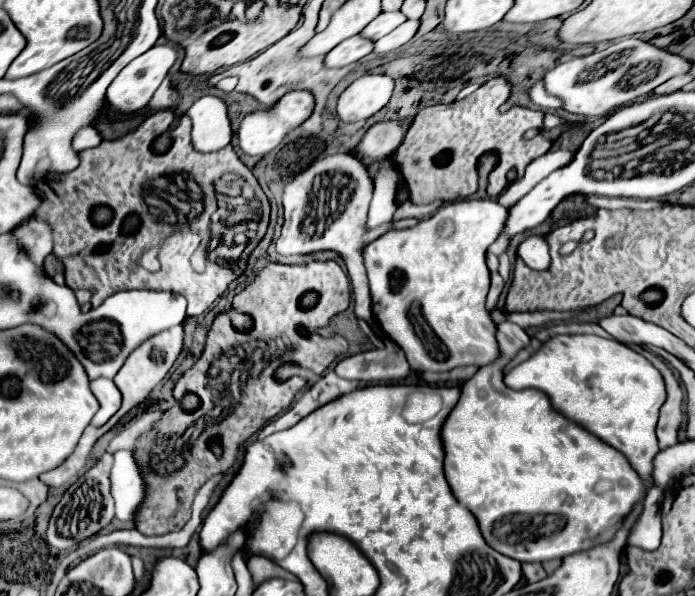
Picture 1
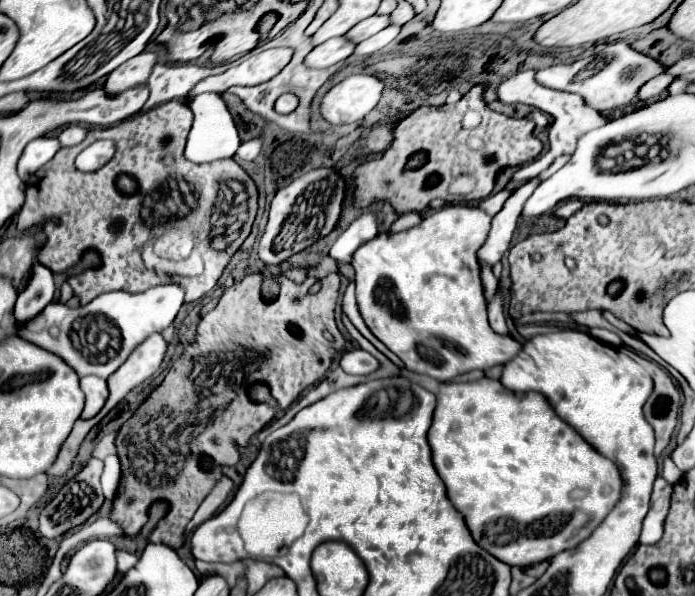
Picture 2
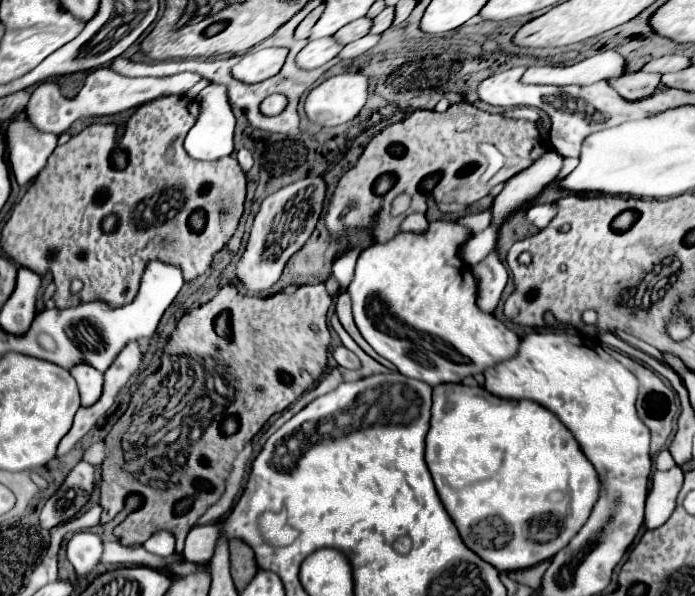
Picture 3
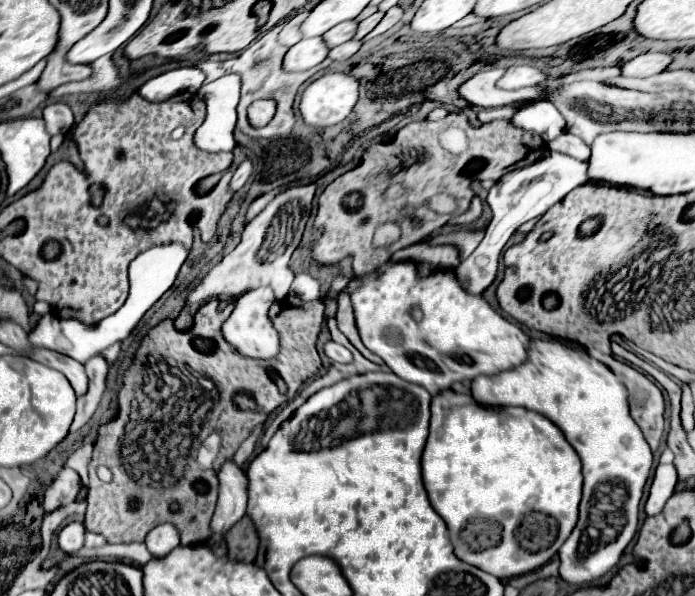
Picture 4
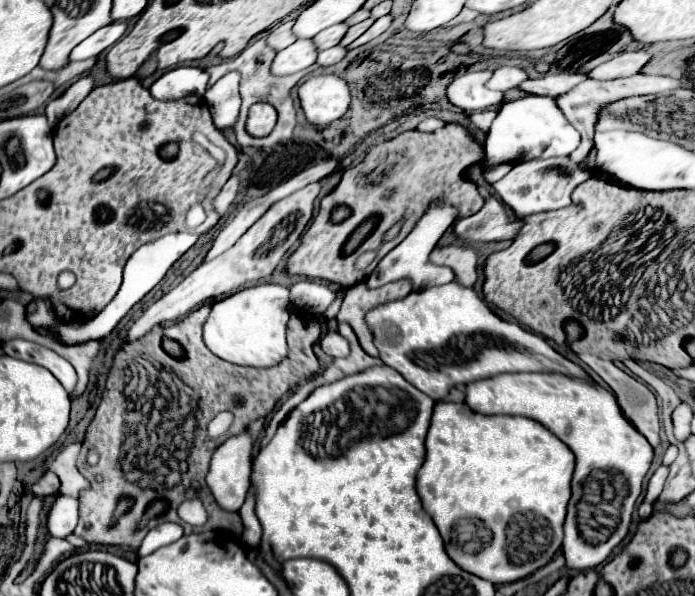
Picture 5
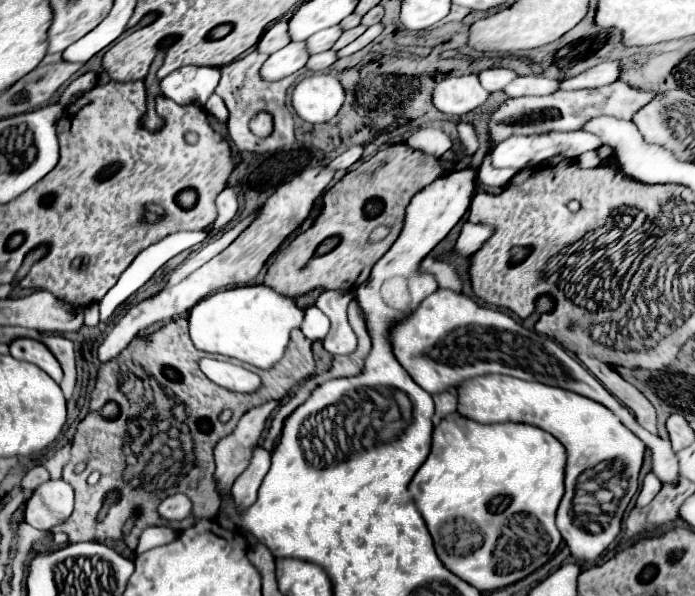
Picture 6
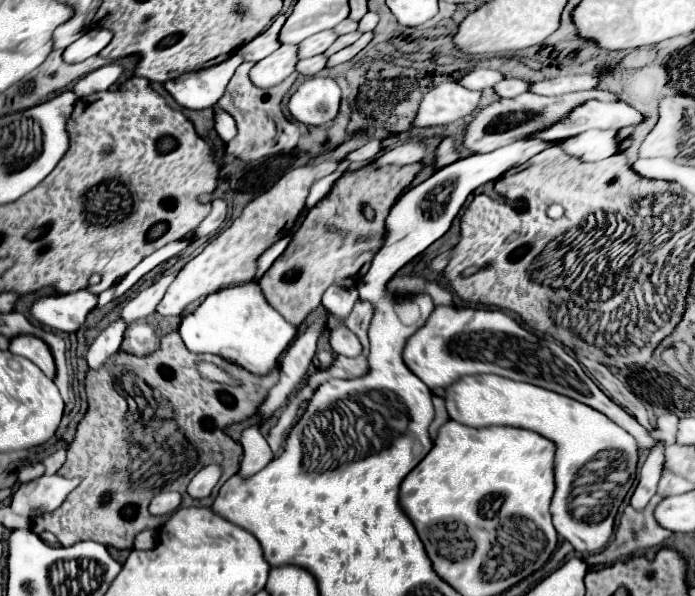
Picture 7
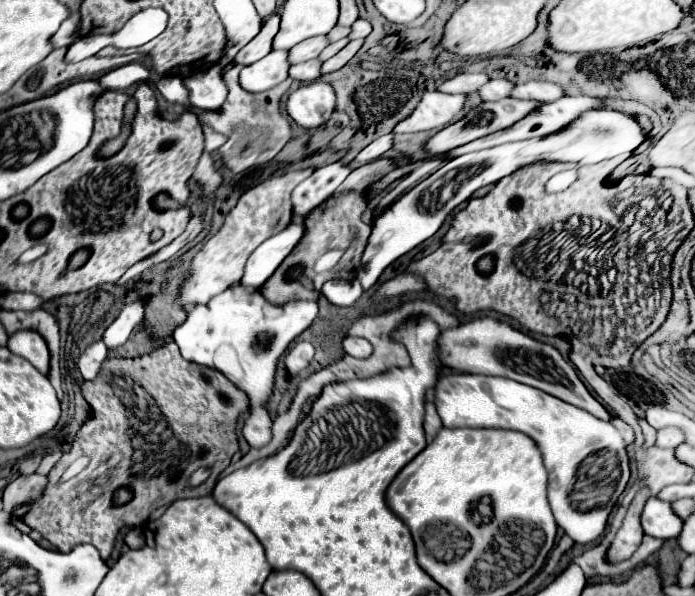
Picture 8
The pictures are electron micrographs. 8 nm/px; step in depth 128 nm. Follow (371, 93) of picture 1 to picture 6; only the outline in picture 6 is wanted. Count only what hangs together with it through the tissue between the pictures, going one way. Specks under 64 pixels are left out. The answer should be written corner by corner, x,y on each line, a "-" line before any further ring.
314,74
294,88
292,104
304,122
328,122
344,104
344,88
330,74

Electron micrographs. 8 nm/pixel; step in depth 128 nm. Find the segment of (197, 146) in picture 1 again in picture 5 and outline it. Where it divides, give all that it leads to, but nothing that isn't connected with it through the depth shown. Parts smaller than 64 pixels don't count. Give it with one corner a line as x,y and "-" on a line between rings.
228,72
204,94
216,130
234,128
238,120
238,112
240,112
238,84
240,84
240,76
236,72

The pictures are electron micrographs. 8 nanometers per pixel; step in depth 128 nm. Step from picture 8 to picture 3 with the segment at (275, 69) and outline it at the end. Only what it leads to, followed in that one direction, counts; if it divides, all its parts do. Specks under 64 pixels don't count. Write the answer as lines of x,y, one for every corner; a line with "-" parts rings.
320,38
320,40
312,40
306,44
306,48
302,48
302,52
296,56
296,64
302,70
314,70
324,66
326,62
330,62
332,58
336,58
340,54
344,46
340,42
336,42
334,38

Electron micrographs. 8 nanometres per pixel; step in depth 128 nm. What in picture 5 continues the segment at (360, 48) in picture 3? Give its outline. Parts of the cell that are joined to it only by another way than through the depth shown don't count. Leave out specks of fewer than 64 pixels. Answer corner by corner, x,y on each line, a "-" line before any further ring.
334,46
334,48
330,48
330,50
320,52
316,62
318,62
320,66
332,66
332,64
338,64
338,62
346,56
346,52
348,52
348,48
344,48
344,46

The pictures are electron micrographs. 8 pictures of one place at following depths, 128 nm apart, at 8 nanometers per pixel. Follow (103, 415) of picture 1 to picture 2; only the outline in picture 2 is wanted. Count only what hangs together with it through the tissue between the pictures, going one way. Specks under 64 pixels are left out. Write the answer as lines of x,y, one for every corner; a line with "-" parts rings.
84,376
80,380
80,386
86,394
86,406
84,406
84,412
82,412
82,418
90,420
94,418
106,404
110,392
108,392
108,384
104,378
98,378
98,376

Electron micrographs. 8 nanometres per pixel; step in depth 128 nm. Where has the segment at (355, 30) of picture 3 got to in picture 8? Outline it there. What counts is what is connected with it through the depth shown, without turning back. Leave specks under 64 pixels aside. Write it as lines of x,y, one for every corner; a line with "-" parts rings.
314,36
314,38
308,38
308,40
302,40
300,44
296,44
292,50
290,50
290,64
298,64
298,62
306,62
306,60
312,60
312,58
318,58
318,54
330,44
330,40
326,36

